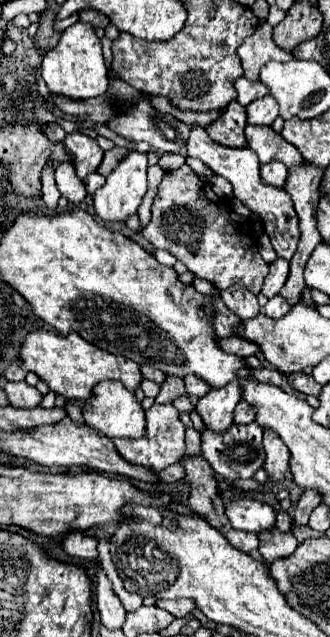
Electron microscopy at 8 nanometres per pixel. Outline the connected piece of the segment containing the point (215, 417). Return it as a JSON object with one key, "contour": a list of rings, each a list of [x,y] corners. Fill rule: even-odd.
{"contour":[[[235,380],[223,388],[211,388],[195,406],[205,426],[215,432],[227,430],[233,424],[233,410],[241,400],[241,394],[241,384]]]}

